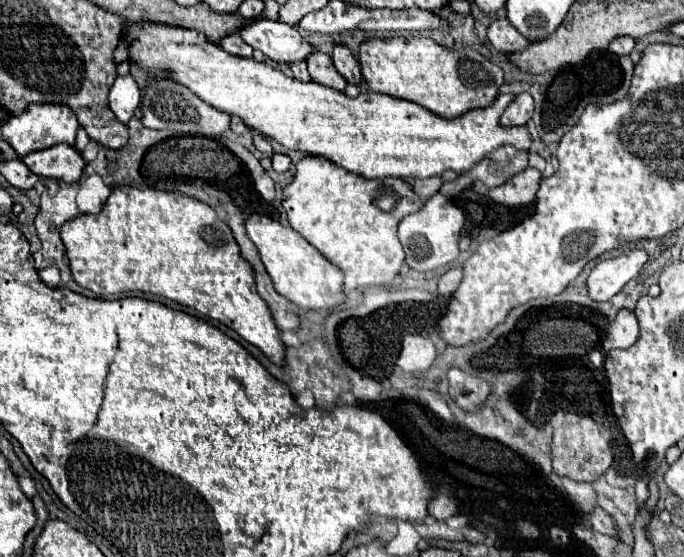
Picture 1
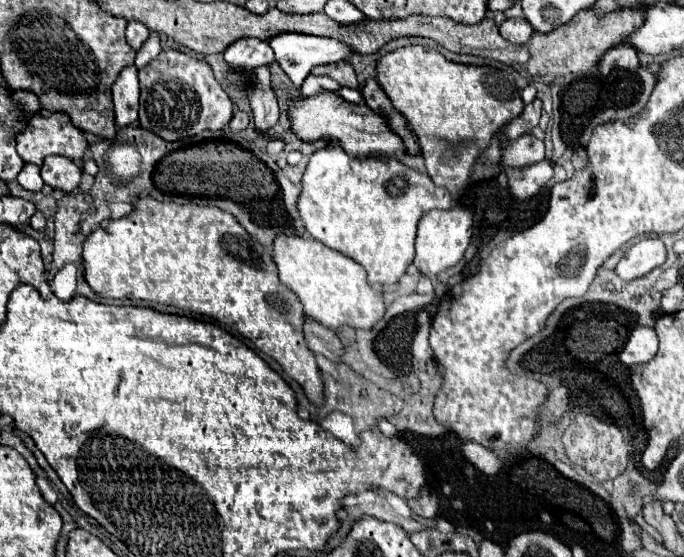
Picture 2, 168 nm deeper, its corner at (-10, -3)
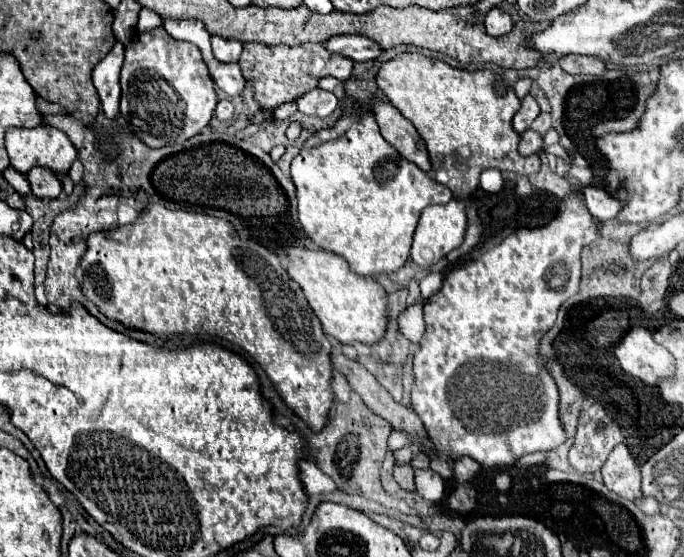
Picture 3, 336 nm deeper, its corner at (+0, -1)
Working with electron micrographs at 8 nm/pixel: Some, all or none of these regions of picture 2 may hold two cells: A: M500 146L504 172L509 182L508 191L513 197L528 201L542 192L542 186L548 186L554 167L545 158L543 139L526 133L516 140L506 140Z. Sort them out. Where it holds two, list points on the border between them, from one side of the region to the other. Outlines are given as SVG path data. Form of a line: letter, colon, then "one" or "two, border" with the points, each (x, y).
A: two, border (544, 158), (521, 167), (504, 167)

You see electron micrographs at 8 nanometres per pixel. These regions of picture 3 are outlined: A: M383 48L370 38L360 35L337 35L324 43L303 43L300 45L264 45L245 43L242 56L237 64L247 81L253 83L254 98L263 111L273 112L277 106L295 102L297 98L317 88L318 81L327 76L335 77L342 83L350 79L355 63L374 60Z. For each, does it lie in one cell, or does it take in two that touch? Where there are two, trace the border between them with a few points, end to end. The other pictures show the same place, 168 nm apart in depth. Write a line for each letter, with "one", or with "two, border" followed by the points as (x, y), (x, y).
A: two, border (321, 43), (331, 53), (338, 53), (349, 57), (355, 62)

